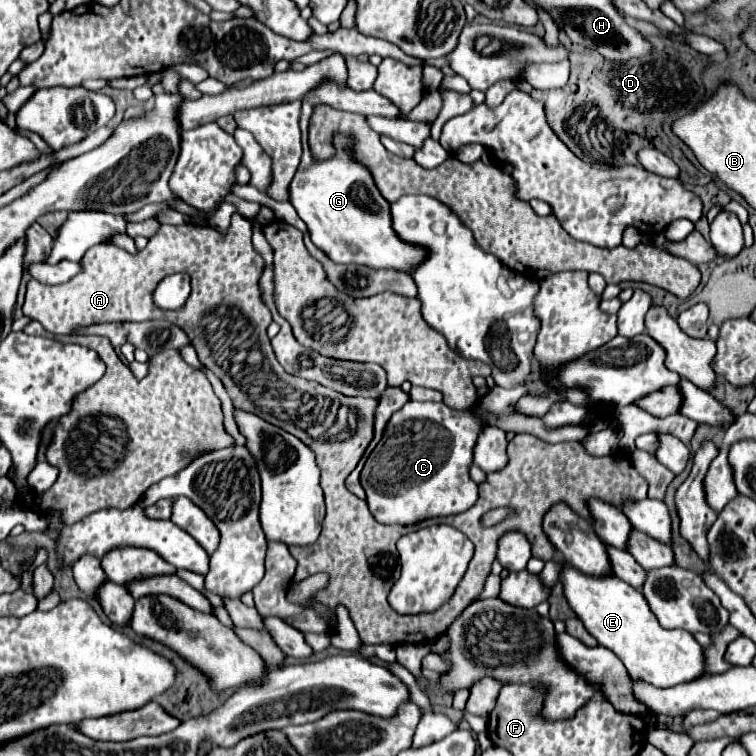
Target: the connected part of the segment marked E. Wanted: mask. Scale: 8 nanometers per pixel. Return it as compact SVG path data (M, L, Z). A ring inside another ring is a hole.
M566 563L560 581L570 607L588 633L598 641L598 645L604 645L616 653L634 679L642 679L654 687L672 687L676 683L688 683L706 675L704 647L692 633L660 627L656 615L648 609L648 601L644 601L644 595L638 589L626 585L616 575L590 577Z

